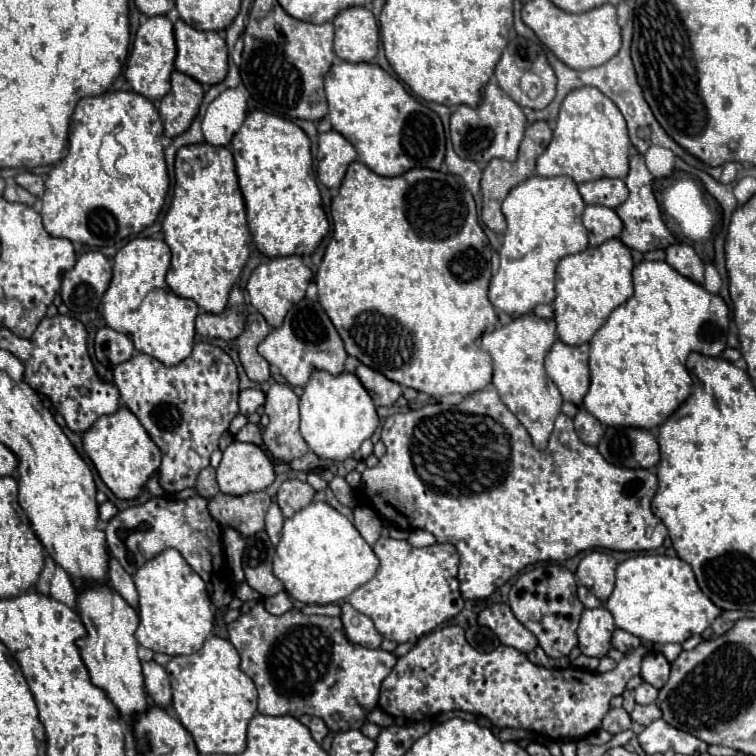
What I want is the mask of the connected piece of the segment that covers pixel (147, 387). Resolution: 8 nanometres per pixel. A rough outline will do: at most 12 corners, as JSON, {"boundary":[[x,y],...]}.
{"boundary":[[198,342],[176,366],[114,368],[162,452],[160,486],[192,488],[238,414],[232,358]]}

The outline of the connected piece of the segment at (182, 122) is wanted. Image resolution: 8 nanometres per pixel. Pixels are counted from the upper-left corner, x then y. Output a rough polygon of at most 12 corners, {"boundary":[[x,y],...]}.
{"boundary":[[178,70],[160,100],[164,134],[188,130],[204,88]]}

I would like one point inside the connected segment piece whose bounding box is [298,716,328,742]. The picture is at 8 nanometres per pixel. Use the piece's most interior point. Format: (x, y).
(317, 728)

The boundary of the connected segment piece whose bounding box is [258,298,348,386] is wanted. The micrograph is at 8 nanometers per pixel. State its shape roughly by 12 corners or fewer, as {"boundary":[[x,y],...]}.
{"boundary":[[302,298],[258,352],[290,386],[348,356],[320,302]]}

